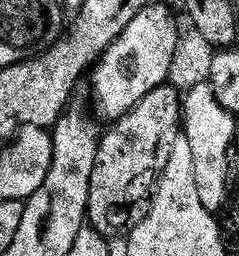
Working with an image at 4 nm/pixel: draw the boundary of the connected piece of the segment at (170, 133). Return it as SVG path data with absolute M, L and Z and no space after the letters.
M164 82L159 84L153 90L149 90L149 94L145 94L145 98L141 98L141 102L133 105L127 113L120 116L118 120L110 125L108 132L104 131L99 138L99 145L97 146L97 154L93 162L93 174L89 174L89 198L87 199L87 219L86 223L98 231L101 235L108 238L114 236L122 237L124 234L130 232L133 226L137 226L137 222L141 222L141 218L145 218L145 214L151 205L151 194L155 191L155 184L159 180L161 170L165 166L165 158L169 158L169 150L173 150L173 142L181 134L181 92L180 89L175 89L171 82Z

